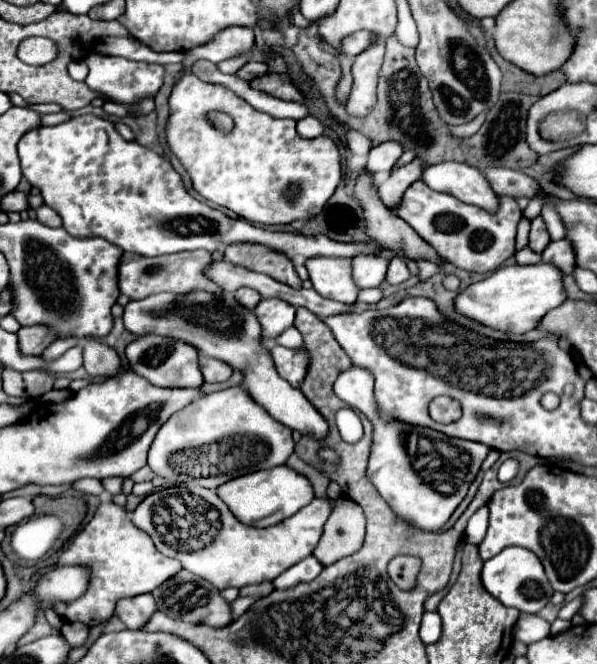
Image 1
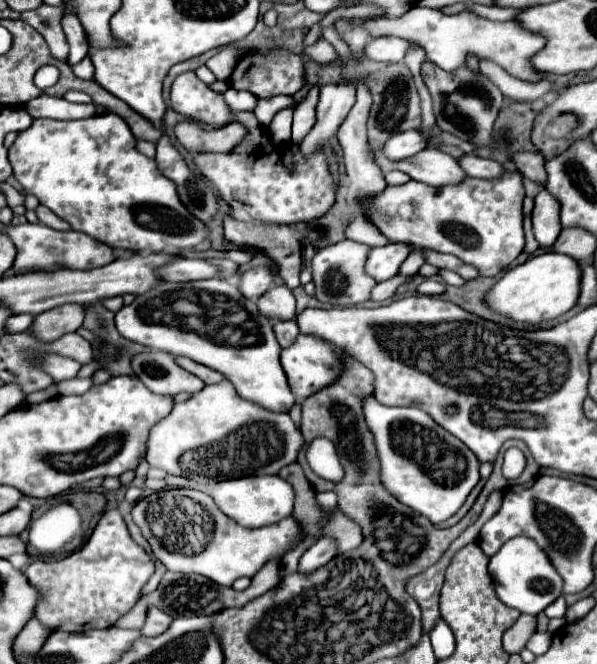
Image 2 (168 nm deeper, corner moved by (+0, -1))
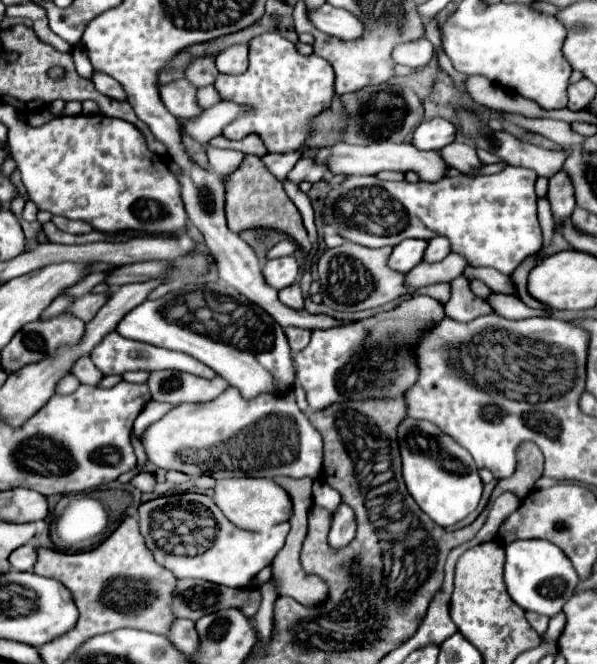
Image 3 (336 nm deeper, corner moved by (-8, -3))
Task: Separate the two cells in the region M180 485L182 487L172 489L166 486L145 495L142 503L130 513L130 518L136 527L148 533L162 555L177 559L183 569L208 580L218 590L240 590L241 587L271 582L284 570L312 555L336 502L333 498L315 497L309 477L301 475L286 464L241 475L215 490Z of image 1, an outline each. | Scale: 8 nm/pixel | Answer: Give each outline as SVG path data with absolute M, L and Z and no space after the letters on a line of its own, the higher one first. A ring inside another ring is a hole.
M286 464L241 475L215 490L236 519L257 528L274 526L315 499L314 487L309 477L301 475Z
M180 485L182 487L172 487L172 489L169 489L170 486L166 486L155 490L150 495L145 495L142 503L130 513L130 518L136 527L148 533L156 549L162 555L177 559L183 569L208 580L218 590L227 588L240 590L241 587L271 582L284 570L312 555L312 551L323 533L324 524L328 516L332 514L336 502L336 499L333 498L315 497L311 503L282 522L270 527L257 528L245 525L236 519L226 503L220 499L216 490L206 489L202 486Z

